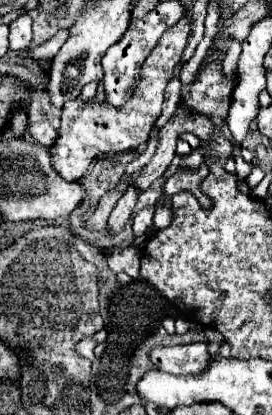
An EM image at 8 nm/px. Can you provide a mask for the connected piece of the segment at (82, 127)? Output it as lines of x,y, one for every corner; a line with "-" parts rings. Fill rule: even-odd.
184,16
178,24
170,26
158,46
150,52
150,56
142,64
142,78
132,92
130,100
116,108
112,104
96,102
92,98
90,102
82,100
70,100
62,108
62,118
60,118
60,130
58,130
58,140
52,146
52,164
60,176
66,180
80,180
88,171
90,162
96,156
102,154
120,154
128,152
132,148
138,148
142,142
148,140
148,134
152,130
152,124
162,112
162,102
164,102
164,88
172,80
172,70
174,66
182,60
182,52
186,48
188,36
190,36
190,24
192,20

